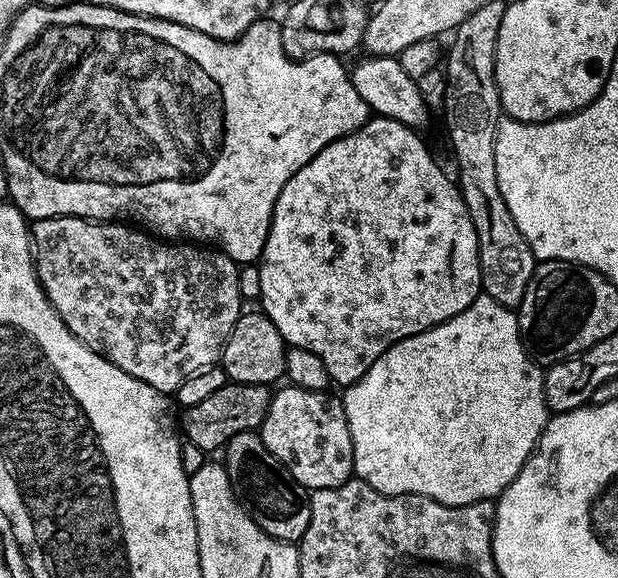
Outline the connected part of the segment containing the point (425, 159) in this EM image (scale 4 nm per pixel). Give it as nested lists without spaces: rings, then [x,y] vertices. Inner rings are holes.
[[[386,116],[370,118],[363,127],[356,128],[351,134],[319,150],[319,154],[315,154],[315,158],[311,158],[311,162],[307,162],[307,166],[300,168],[289,179],[287,186],[283,186],[275,202],[273,220],[269,223],[269,237],[259,261],[259,304],[265,315],[278,328],[286,345],[311,350],[311,354],[319,354],[319,358],[323,358],[327,374],[334,385],[348,386],[363,378],[375,358],[382,356],[392,344],[455,318],[455,314],[467,310],[467,306],[471,306],[473,299],[481,292],[481,267],[475,226],[461,197],[460,187],[451,179],[450,173],[448,176],[437,165],[437,160],[429,153],[428,146],[417,136],[420,135],[414,129],[397,120],[388,120]]]

